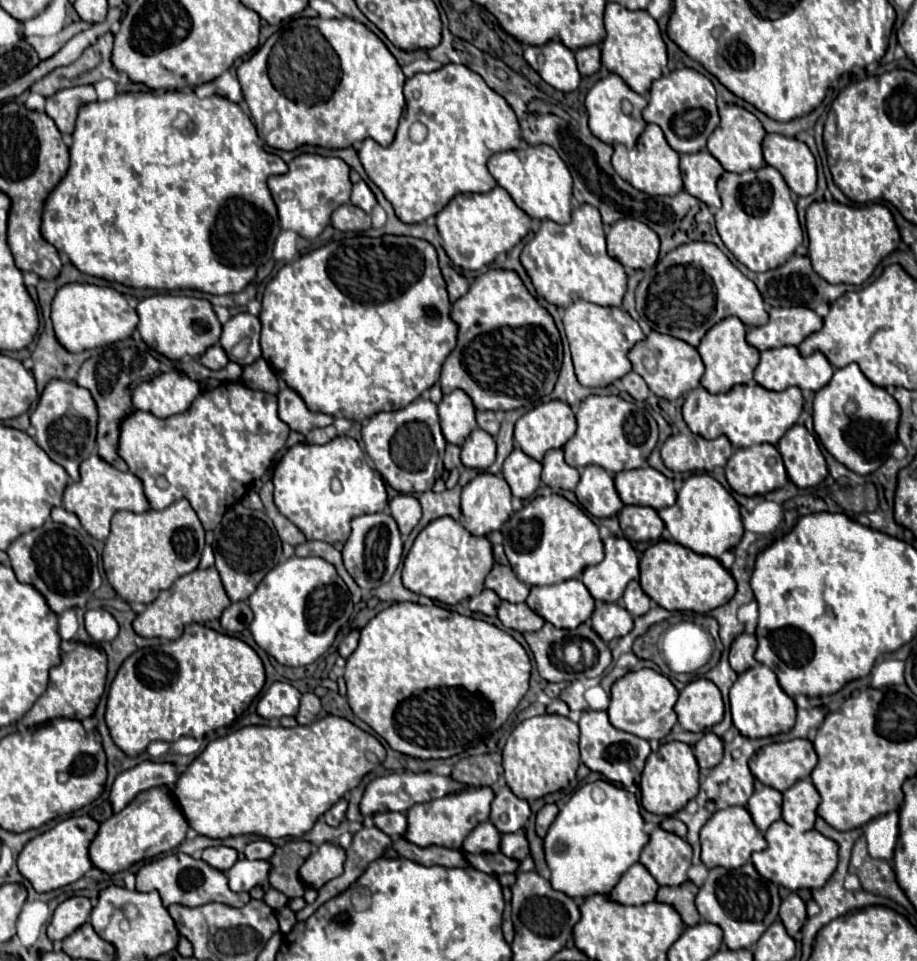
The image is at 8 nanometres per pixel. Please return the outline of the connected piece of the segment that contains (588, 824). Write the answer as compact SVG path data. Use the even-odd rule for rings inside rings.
M593 781L579 787L565 807L555 817L549 833L545 837L545 857L551 869L551 885L553 889L569 895L569 897L589 897L595 893L609 893L621 879L621 875L639 861L639 853L643 845L649 841L645 833L643 817L639 811L639 801L633 793L617 787L609 781Z

